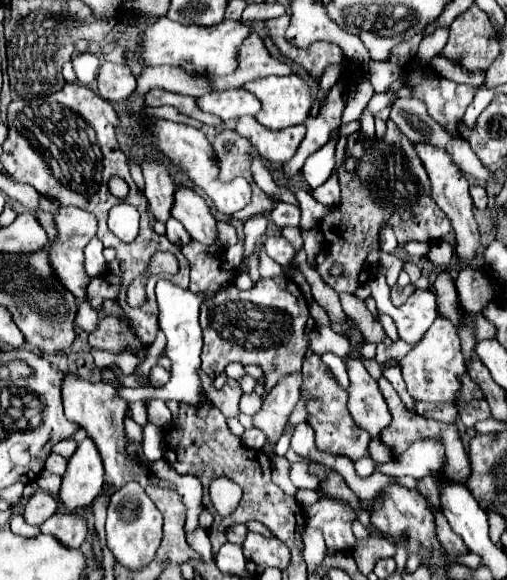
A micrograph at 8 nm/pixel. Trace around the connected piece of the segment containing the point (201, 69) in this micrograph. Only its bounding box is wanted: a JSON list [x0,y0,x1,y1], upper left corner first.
[137,17,253,75]

